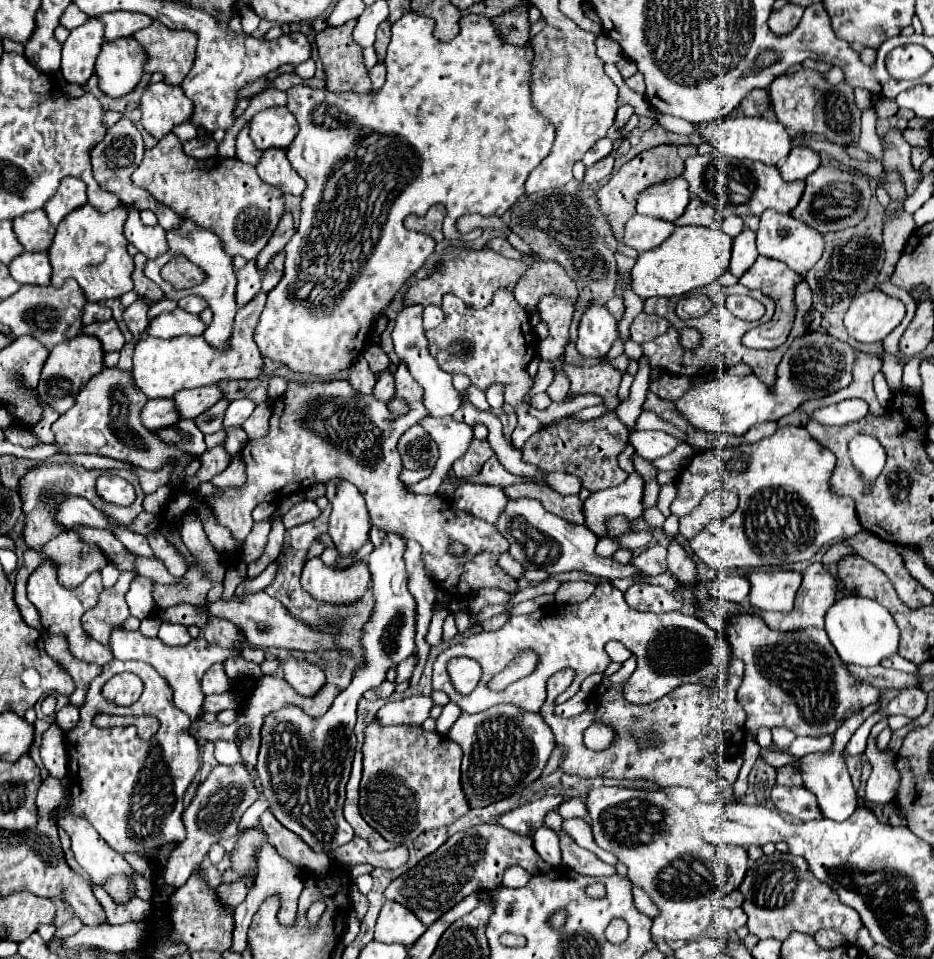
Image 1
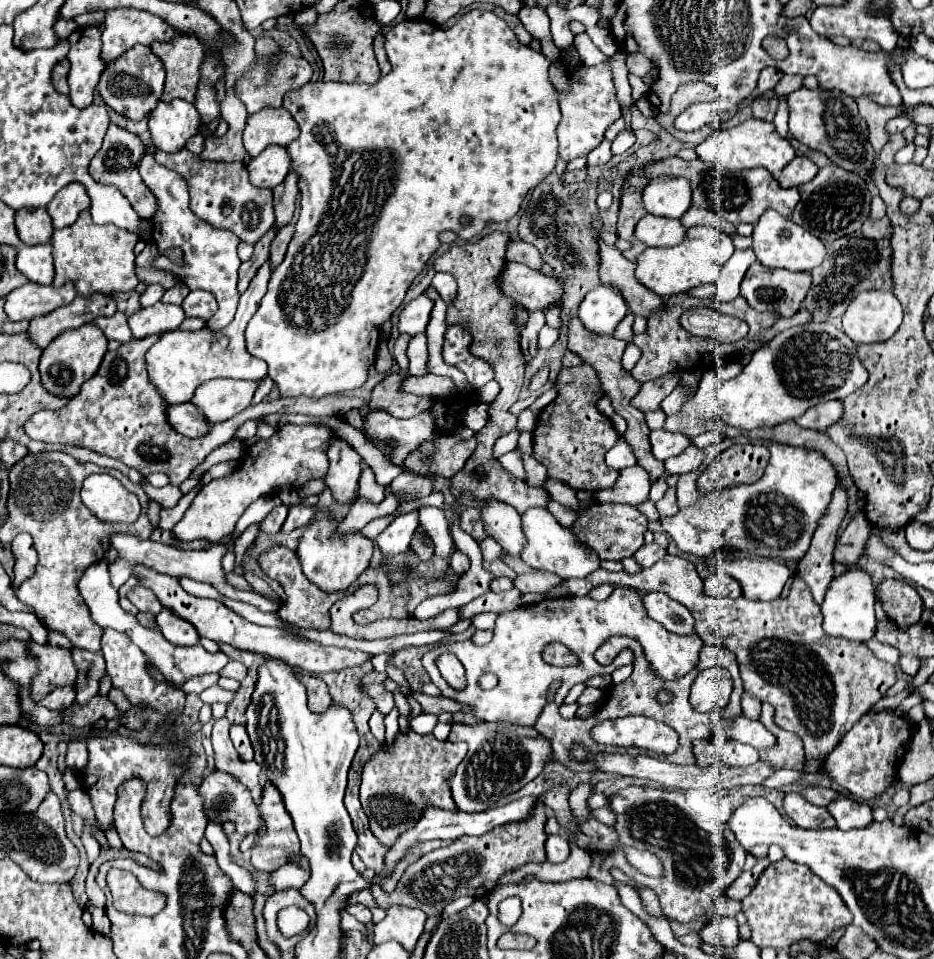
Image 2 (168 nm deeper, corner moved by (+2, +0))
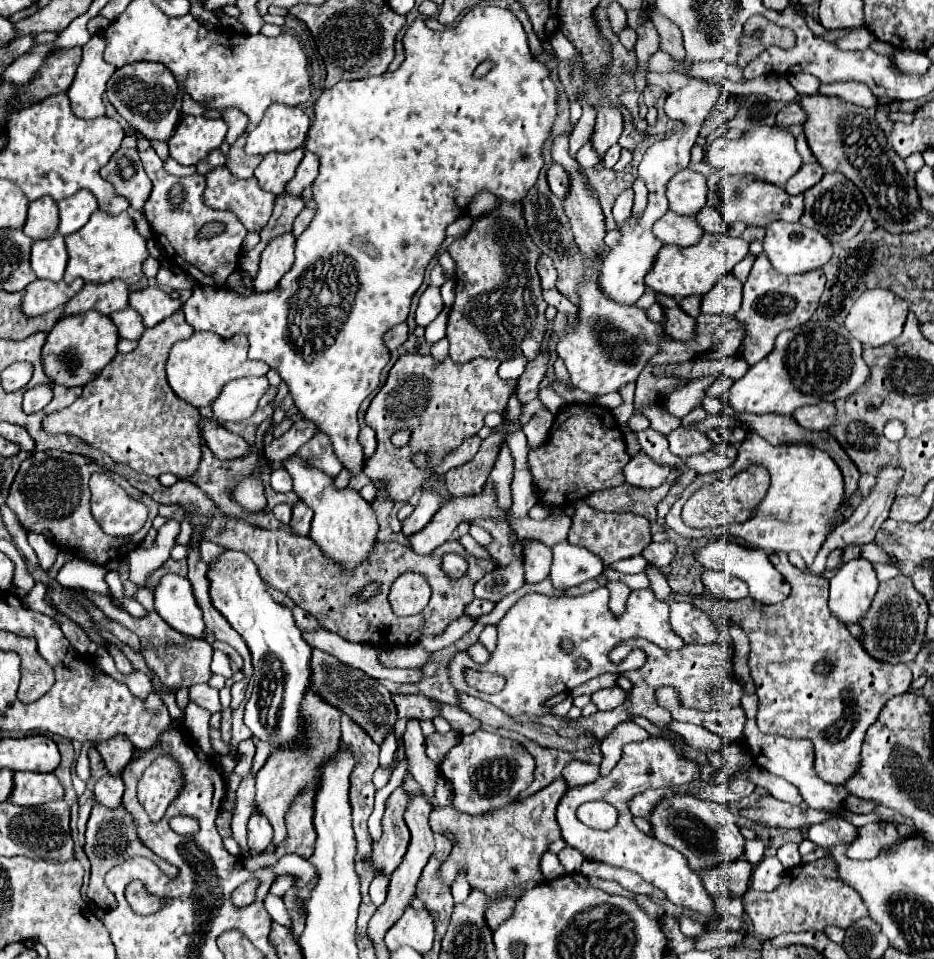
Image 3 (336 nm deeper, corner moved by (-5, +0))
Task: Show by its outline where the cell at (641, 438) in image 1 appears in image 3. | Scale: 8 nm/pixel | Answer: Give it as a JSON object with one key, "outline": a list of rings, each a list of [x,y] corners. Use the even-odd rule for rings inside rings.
{"outline":[[[679,426],[675,432],[671,432],[667,440],[669,440],[669,450],[681,458],[703,454],[713,446],[705,434],[697,432],[695,428],[685,428],[685,426]]]}

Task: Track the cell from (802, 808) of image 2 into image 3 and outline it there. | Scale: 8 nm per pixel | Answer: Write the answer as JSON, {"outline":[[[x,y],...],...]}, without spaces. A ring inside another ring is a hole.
{"outline":[[[827,818],[821,824],[813,824],[807,830],[807,838],[813,840],[817,846],[851,844],[855,840],[855,826],[841,818]]]}

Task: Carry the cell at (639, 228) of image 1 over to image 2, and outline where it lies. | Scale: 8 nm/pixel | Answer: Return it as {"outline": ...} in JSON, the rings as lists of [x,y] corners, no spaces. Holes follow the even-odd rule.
{"outline":[[[646,214],[638,222],[634,238],[646,246],[676,246],[684,240],[684,232],[686,228],[680,224],[680,220]]]}

